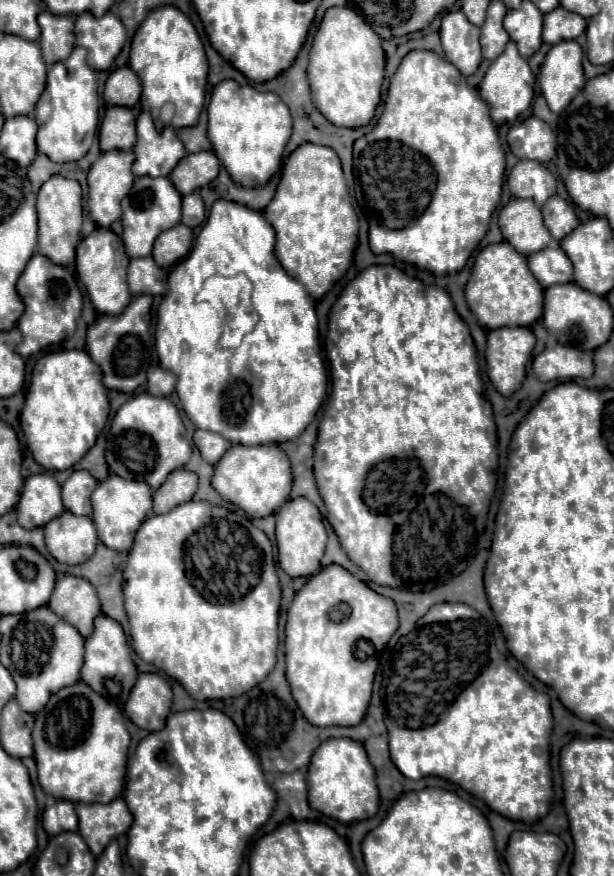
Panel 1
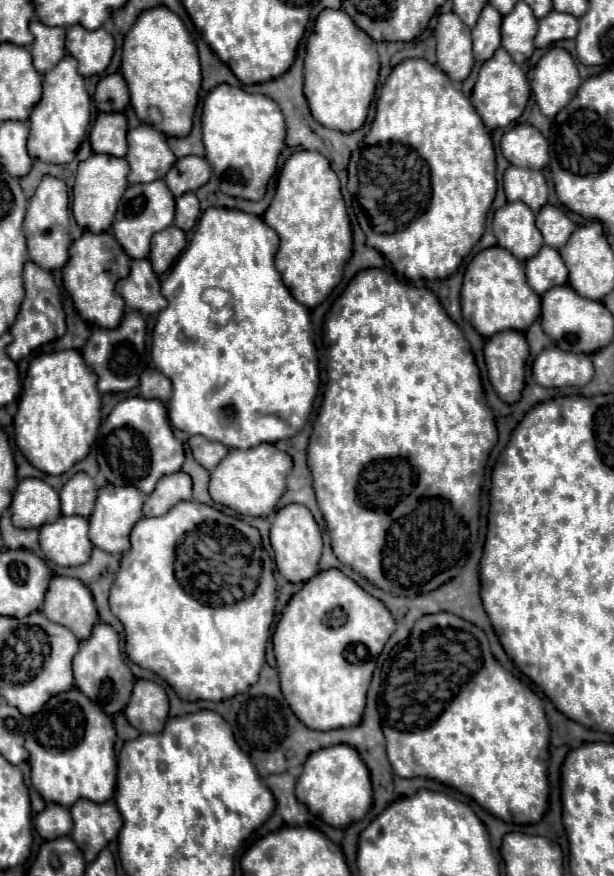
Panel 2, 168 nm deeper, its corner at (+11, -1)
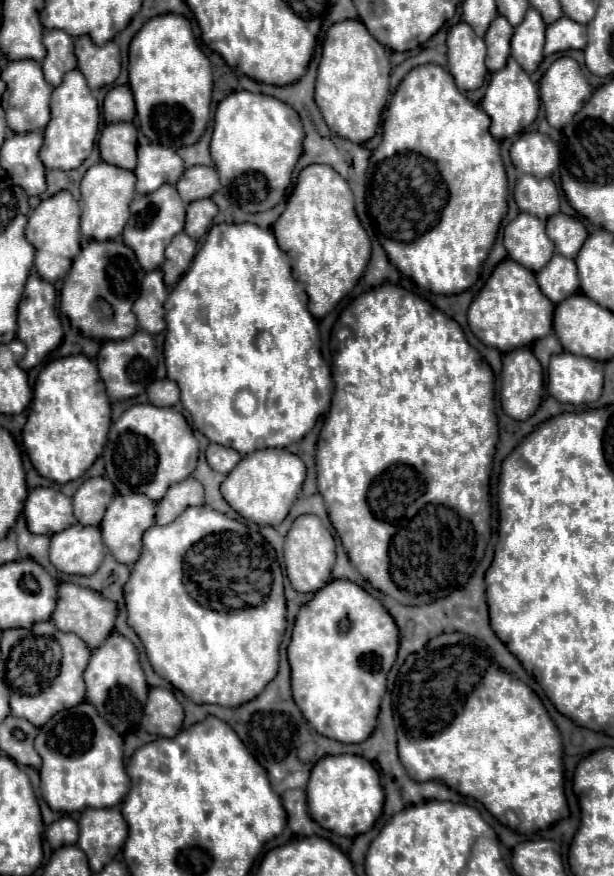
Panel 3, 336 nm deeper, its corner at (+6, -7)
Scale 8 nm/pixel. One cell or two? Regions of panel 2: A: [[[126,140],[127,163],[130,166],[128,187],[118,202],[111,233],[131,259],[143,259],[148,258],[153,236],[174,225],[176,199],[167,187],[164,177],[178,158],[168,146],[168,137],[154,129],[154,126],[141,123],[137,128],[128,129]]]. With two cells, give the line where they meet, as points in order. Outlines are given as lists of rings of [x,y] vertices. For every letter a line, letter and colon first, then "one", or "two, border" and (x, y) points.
A: two, border (163, 179), (158, 178), (152, 181), (128, 185)

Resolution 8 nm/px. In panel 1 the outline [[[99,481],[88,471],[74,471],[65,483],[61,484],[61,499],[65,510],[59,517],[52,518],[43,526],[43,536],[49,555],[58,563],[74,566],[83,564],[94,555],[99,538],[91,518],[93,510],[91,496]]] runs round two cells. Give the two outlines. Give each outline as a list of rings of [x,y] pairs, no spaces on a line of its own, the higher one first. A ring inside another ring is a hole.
[[[74,471],[61,484],[61,499],[65,510],[77,516],[92,516],[91,496],[99,481],[88,471]]]
[[[67,510],[43,526],[43,536],[49,555],[70,566],[91,559],[99,542],[91,516],[77,516]]]

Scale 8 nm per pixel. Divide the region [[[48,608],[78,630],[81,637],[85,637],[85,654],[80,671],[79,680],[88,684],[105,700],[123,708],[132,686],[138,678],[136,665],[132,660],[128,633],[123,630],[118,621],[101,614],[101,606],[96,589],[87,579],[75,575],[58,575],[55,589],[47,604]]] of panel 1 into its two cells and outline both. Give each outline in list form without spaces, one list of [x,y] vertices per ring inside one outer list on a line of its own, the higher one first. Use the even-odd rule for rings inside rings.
[[[58,575],[48,608],[78,630],[81,637],[91,636],[95,618],[101,615],[96,589],[87,579],[75,575]]]
[[[99,615],[95,618],[91,636],[85,638],[85,654],[79,680],[88,684],[89,688],[92,688],[105,700],[122,709],[139,674],[132,660],[131,652],[128,633],[123,630],[120,623],[107,615]]]

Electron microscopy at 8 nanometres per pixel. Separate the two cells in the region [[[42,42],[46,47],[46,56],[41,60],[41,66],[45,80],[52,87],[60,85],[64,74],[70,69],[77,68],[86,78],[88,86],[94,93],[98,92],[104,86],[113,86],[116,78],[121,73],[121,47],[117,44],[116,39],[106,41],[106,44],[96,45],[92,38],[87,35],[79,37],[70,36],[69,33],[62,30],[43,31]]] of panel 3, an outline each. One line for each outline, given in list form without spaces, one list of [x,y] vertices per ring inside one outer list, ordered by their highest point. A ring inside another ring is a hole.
[[[45,29],[42,42],[46,47],[46,56],[41,60],[43,75],[55,87],[60,85],[66,72],[77,68],[75,37],[62,30]]]
[[[87,35],[75,37],[75,59],[77,69],[86,78],[94,93],[104,86],[113,86],[121,73],[121,47],[116,39],[96,45]]]

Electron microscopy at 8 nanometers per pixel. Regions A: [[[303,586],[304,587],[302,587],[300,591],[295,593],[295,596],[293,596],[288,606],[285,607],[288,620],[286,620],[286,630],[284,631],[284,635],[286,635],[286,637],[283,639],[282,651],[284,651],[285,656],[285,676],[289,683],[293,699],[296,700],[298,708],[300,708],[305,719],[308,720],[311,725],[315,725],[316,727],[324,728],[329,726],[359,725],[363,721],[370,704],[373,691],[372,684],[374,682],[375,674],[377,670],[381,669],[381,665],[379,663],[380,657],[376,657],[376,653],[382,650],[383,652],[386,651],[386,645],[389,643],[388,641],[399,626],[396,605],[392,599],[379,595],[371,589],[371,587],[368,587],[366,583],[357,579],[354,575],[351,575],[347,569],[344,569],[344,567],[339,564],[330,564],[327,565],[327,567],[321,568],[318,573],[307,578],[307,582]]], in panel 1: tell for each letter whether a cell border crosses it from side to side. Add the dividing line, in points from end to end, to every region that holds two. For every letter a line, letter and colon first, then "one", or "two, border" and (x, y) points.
A: one

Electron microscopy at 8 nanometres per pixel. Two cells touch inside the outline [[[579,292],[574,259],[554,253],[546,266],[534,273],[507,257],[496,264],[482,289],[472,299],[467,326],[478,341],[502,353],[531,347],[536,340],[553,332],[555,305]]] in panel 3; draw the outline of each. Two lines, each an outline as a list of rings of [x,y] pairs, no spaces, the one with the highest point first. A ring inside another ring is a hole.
[[[554,253],[544,268],[535,272],[535,280],[543,296],[555,305],[566,297],[579,293],[579,278],[574,259]]]
[[[507,257],[496,264],[490,277],[478,292],[467,312],[467,326],[482,344],[511,352],[515,348],[527,348],[536,340],[553,332],[555,304],[543,296],[535,280],[535,273]]]

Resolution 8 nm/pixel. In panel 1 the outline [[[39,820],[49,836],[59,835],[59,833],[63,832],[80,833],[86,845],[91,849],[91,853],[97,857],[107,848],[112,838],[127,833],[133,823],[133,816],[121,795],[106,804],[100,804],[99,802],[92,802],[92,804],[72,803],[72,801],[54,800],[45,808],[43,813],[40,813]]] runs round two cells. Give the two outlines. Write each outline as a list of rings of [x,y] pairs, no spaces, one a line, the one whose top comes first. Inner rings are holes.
[[[122,795],[106,804],[75,803],[75,811],[79,820],[77,832],[95,857],[103,853],[112,838],[126,834],[133,823],[132,812]]]
[[[54,800],[40,813],[39,820],[49,836],[63,832],[77,832],[79,820],[75,811],[75,803],[66,800]]]

